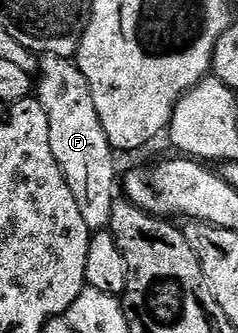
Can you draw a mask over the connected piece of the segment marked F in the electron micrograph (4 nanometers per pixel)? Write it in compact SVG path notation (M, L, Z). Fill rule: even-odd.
M42 55L39 60L39 75L35 80L35 99L43 106L43 110L47 110L47 122L51 130L51 154L55 154L55 162L59 162L63 178L67 178L67 186L71 186L71 194L75 194L75 202L83 213L83 222L87 222L90 233L108 229L111 206L119 198L119 172L117 176L117 164L113 161L115 149L109 144L103 122L99 122L99 113L95 111L95 98L91 98L91 86L87 78L70 57Z

